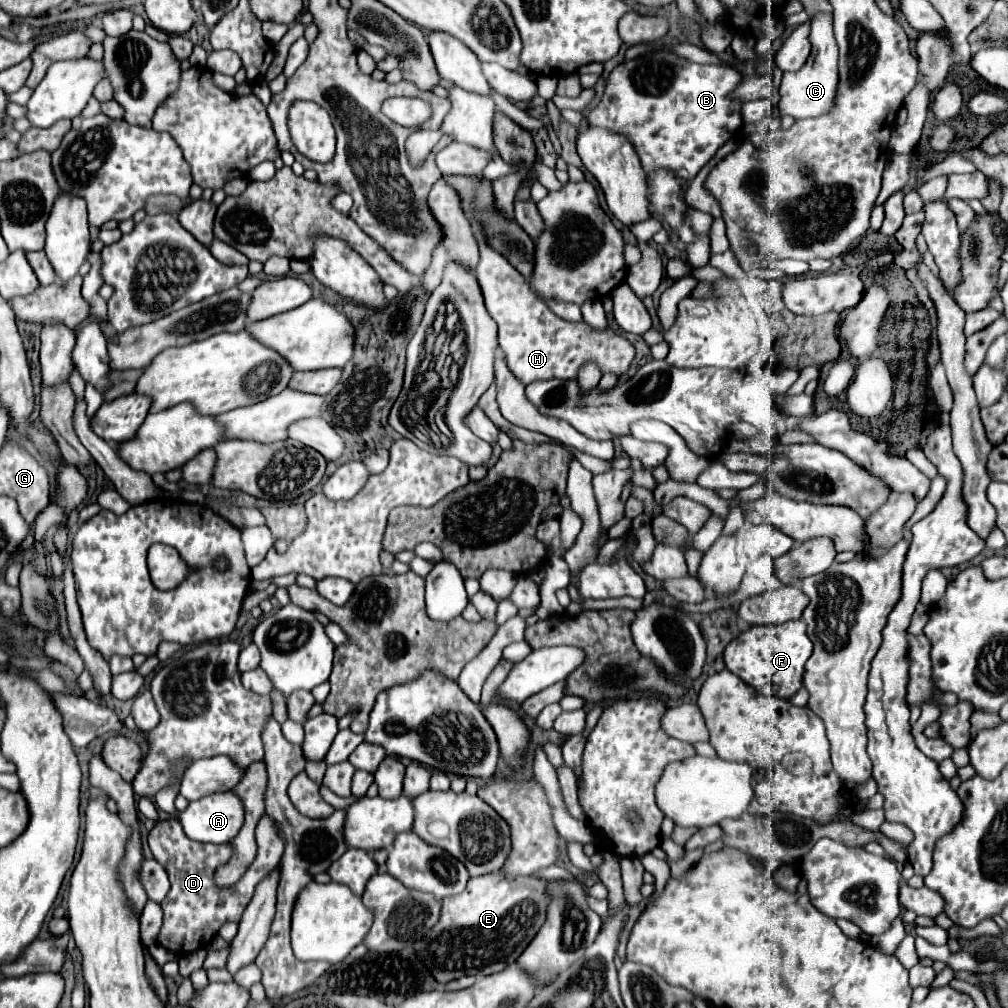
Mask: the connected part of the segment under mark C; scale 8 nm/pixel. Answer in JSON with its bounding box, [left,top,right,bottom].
[780,14,838,118]

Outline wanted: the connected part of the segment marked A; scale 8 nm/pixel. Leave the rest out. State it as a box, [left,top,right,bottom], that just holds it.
[178,792,244,844]

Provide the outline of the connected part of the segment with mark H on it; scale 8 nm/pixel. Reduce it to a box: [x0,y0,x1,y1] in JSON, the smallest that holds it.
[476,228,636,384]

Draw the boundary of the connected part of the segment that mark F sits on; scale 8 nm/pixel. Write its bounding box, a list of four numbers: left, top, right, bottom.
[724,620,812,700]

